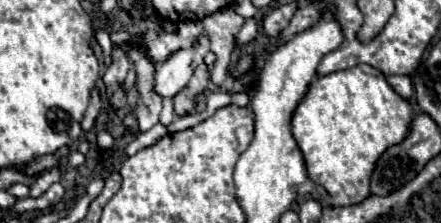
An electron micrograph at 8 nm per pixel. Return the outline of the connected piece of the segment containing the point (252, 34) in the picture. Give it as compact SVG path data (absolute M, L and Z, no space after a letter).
M245 19L243 27L241 27L239 33L235 35L235 43L237 43L239 47L243 47L243 45L247 45L249 41L253 41L255 37L257 37L257 21L255 21L255 19Z

